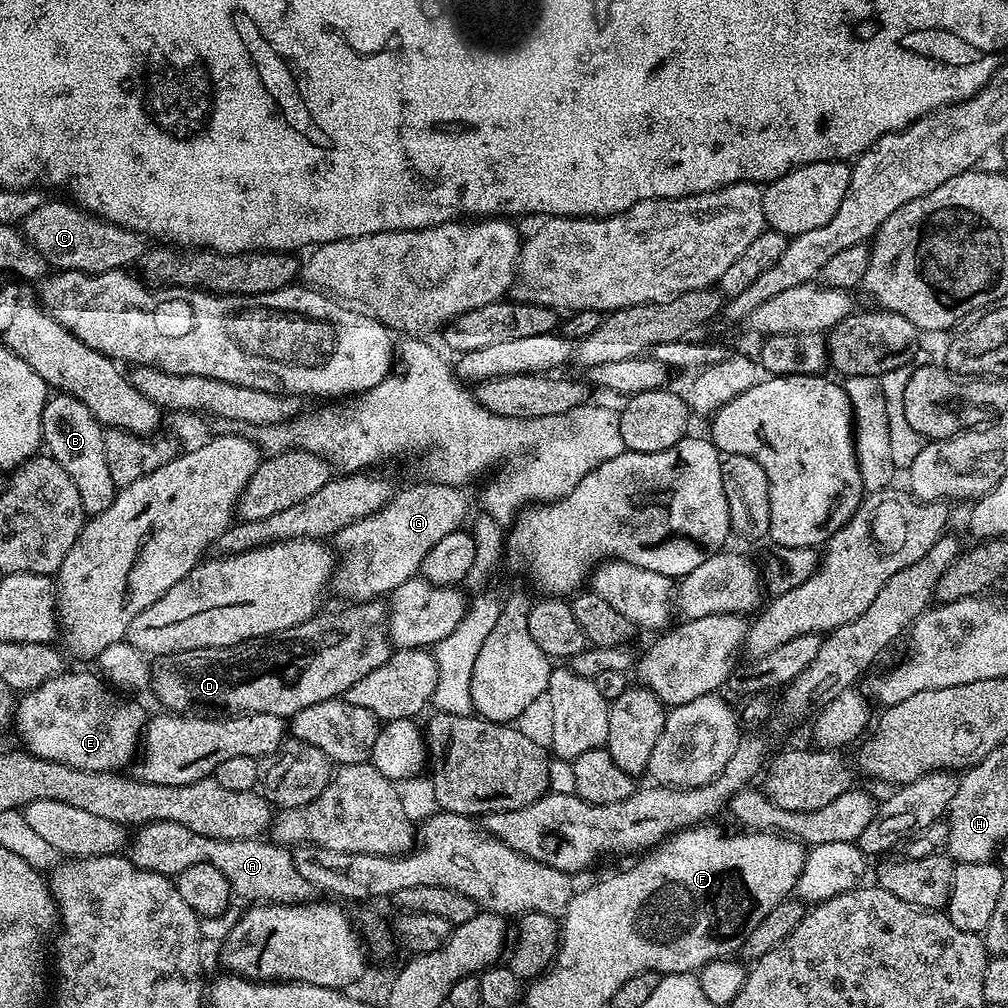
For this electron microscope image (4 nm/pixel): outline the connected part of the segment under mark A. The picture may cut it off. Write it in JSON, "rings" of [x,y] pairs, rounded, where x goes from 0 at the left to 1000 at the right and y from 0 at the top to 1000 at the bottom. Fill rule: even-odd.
{"rings":[[[153,815],[144,817],[134,822],[135,830],[131,833],[131,845],[129,852],[138,861],[144,861],[150,865],[156,865],[168,871],[174,871],[185,859],[196,859],[207,857],[216,863],[224,871],[224,875],[230,880],[231,886],[242,893],[250,893],[251,898],[256,897],[300,897],[311,892],[312,882],[296,863],[290,854],[290,845],[281,837],[271,837],[262,831],[252,833],[217,833],[216,831],[204,831],[200,827],[192,827],[192,823],[185,823],[185,819],[177,819],[177,815]]]}

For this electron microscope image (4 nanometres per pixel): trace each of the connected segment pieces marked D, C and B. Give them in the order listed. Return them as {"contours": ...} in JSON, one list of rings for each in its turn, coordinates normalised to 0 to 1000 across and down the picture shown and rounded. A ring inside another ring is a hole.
{"contours":[[[[380,594],[358,595],[346,598],[345,603],[334,607],[318,606],[304,617],[288,625],[257,631],[232,641],[197,643],[160,651],[150,660],[149,683],[159,693],[159,702],[180,708],[220,711],[239,706],[259,706],[289,712],[296,704],[312,700],[312,696],[323,696],[340,691],[367,665],[375,665],[391,646],[385,631],[385,600]]],[[[52,198],[49,202],[48,199],[42,200],[22,219],[24,237],[34,244],[34,248],[38,248],[38,252],[42,252],[44,259],[51,265],[53,262],[53,267],[88,272],[114,270],[126,267],[138,259],[145,249],[144,235],[63,198]]],[[[63,391],[49,392],[42,407],[42,440],[47,451],[53,452],[62,466],[73,474],[77,494],[81,494],[81,502],[88,513],[101,510],[101,506],[109,506],[117,487],[113,474],[109,474],[109,462],[105,462],[104,428],[103,422],[96,419],[93,411],[89,411],[77,395]]]]}

